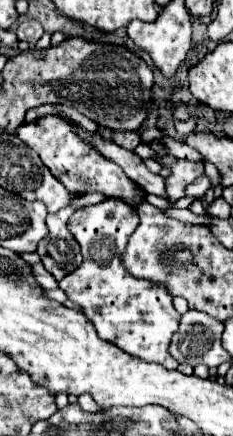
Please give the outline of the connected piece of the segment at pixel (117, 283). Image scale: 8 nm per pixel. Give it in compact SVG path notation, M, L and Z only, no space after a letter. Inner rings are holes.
M107 198L97 206L75 210L67 228L81 246L83 264L75 272L67 274L67 278L59 282L59 288L81 308L85 318L95 326L99 338L137 358L159 362L167 370L177 370L179 364L169 354L169 342L173 332L179 328L181 314L173 308L171 292L163 284L131 276L119 258L137 226L139 216L131 210L131 206L117 198Z

